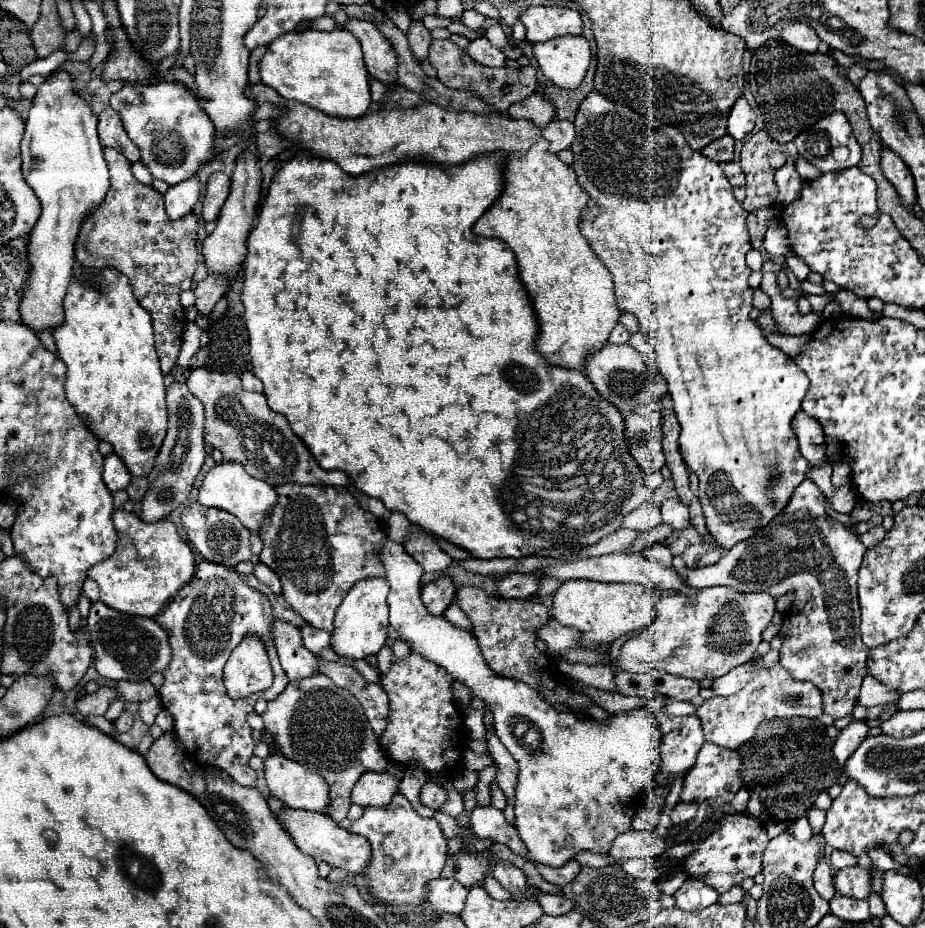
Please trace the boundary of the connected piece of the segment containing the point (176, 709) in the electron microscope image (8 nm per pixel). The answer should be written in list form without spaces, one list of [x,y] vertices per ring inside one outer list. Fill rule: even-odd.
[[[201,561],[197,565],[197,571],[193,575],[193,579],[175,593],[175,597],[169,601],[167,609],[161,613],[161,617],[157,615],[157,623],[169,633],[171,639],[171,647],[173,647],[173,659],[169,663],[169,667],[163,671],[165,683],[159,689],[159,697],[163,707],[173,715],[175,721],[175,733],[179,737],[179,741],[185,745],[187,753],[203,765],[213,765],[219,767],[223,771],[227,771],[237,783],[247,785],[247,787],[255,787],[255,771],[249,767],[249,757],[253,755],[253,729],[247,723],[247,715],[249,711],[253,711],[253,705],[257,699],[275,699],[285,687],[287,687],[287,675],[281,669],[279,657],[277,657],[277,649],[273,645],[273,609],[271,609],[271,601],[257,589],[249,587],[237,571],[231,571],[225,565],[217,565],[211,561]],[[247,633],[257,633],[269,651],[269,659],[271,659],[271,667],[273,667],[273,675],[275,681],[269,689],[261,691],[261,693],[253,693],[245,699],[231,699],[227,695],[227,689],[223,685],[223,667],[225,661],[229,659],[231,651],[239,645],[241,637],[245,637]]]

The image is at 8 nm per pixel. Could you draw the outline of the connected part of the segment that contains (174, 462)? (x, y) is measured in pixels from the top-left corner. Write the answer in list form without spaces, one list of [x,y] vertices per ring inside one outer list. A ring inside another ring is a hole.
[[[173,381],[167,389],[167,411],[169,411],[169,429],[165,441],[155,457],[153,471],[149,473],[149,489],[143,497],[143,521],[157,521],[167,517],[173,509],[177,509],[191,493],[193,481],[199,475],[199,469],[205,461],[205,443],[203,443],[203,405],[193,399],[187,383]]]

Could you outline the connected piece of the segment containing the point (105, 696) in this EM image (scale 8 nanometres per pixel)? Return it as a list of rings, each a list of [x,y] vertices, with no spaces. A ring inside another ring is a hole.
[[[101,685],[95,693],[89,693],[77,701],[77,711],[81,715],[103,715],[113,699],[117,699],[117,689]]]

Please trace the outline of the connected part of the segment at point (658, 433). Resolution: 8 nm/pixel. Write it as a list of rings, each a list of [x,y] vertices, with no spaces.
[[[653,411],[645,417],[637,413],[627,413],[623,415],[623,421],[625,421],[625,441],[637,465],[645,473],[659,471],[665,465],[665,457],[661,449],[661,441],[663,441],[661,413]]]

